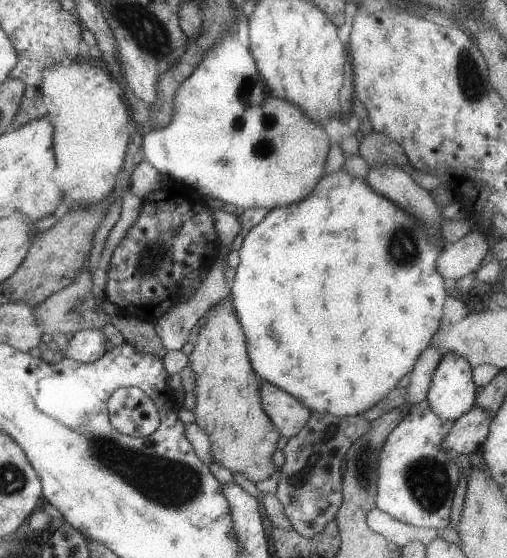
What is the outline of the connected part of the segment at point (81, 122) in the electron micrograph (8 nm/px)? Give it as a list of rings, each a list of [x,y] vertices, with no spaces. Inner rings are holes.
[[[73,60],[72,62],[54,63],[46,67],[42,72],[42,94],[44,105],[46,105],[46,116],[54,127],[52,147],[56,159],[56,171],[52,173],[54,183],[60,187],[64,202],[71,205],[86,205],[92,207],[110,193],[118,189],[118,178],[124,159],[126,149],[130,143],[130,110],[127,105],[124,86],[117,82],[102,67],[89,65],[84,60]]]

